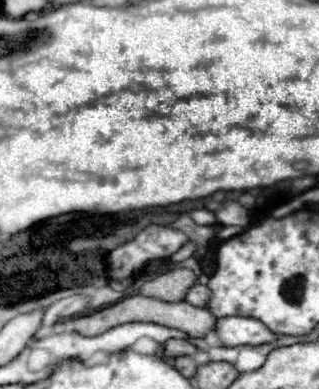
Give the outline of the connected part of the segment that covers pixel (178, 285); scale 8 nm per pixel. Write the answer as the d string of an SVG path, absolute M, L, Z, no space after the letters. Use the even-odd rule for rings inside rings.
M175 269L155 277L153 281L147 281L141 287L141 293L145 297L175 303L175 301L183 301L193 285L197 285L197 275L191 269Z

